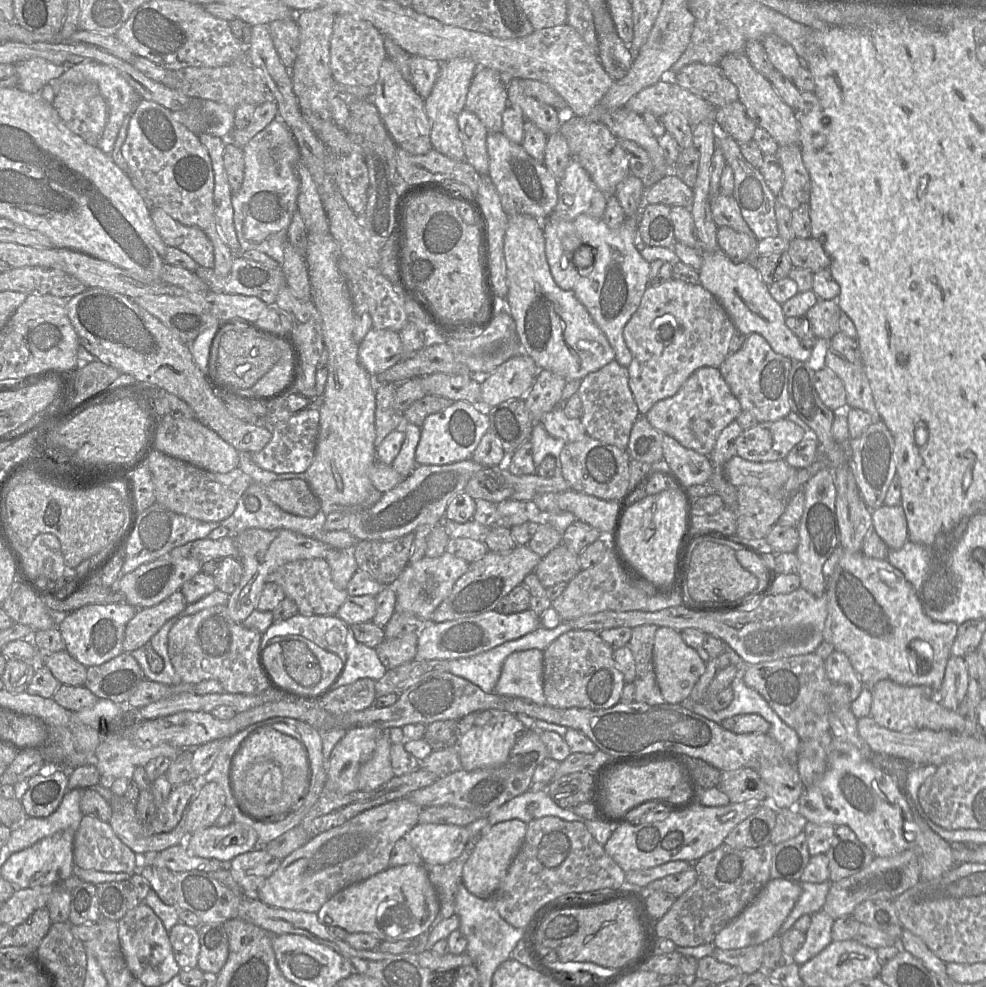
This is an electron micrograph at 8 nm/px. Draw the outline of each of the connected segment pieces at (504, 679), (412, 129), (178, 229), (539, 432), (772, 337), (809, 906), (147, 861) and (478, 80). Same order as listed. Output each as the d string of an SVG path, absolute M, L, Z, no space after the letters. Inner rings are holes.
M529 649L510 654L502 666L495 693L502 696L526 698L545 705L543 688L544 652Z
M389 57L381 64L379 79L369 99L378 109L389 134L399 148L413 155L426 154L433 148L430 139L430 121L425 110L424 99L416 92L414 86L403 78Z
M153 205L151 206L151 218L166 246L185 252L201 267L214 267L213 245L203 230L183 225L164 210Z
M535 423L530 436L532 443L533 462L537 468L545 457L552 456L555 458L555 473L554 477L561 478L562 466L560 461L560 453L565 446L562 439L551 436L542 423Z
M722 250L701 253L699 283L720 302L735 328L744 335L761 335L780 355L793 361L807 362L812 355L813 342L803 342L786 326L781 304L770 295L768 285L762 280L754 263L735 263Z
M799 880L798 884L802 889L801 895L796 901L790 914L779 928L776 934L777 936L781 937L787 930L793 928L794 923L802 915L812 915L822 910L832 882L810 883Z
M180 843L160 852L148 852L140 856L142 865L166 867L173 873L186 871L215 872L222 868L229 868L229 863L224 863L214 858L201 858L187 851L186 843Z
M479 67L471 80L465 107L478 116L488 132L502 132L503 112L508 105L504 77L495 70Z

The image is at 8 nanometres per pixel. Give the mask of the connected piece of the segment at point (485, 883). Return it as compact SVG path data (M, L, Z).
M519 819L489 824L463 867L462 883L470 893L479 898L488 899L498 889L512 860L522 846L526 832L527 824Z

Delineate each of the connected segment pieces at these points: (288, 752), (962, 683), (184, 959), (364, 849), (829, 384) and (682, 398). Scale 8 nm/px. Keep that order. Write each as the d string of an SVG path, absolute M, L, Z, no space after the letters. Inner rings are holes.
M277 722L257 728L232 760L235 793L250 813L271 823L297 813L308 794L311 771L309 750L294 726Z
M950 656L940 689L936 692L944 708L957 711L962 707L969 687L969 672L965 659Z
M179 922L169 931L169 940L181 969L196 968L200 952L197 928Z
M403 797L373 807L341 826L318 834L281 861L277 870L257 891L257 899L271 907L317 913L326 901L342 889L390 867L390 855L395 843L406 837L407 833L418 824L421 811L420 806Z
M828 368L815 371L814 386L823 404L833 412L842 411L848 407L842 381Z
M702 367L693 372L678 392L656 402L645 415L648 422L683 447L709 456L721 431L737 419L741 405L718 368Z

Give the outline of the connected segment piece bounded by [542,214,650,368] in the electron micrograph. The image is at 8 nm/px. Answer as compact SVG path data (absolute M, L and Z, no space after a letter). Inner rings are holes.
M581 214L573 220L549 217L542 223L546 258L555 282L563 290L574 293L605 334L615 352L615 360L628 368L632 356L625 343L623 329L640 305L648 287L650 271L650 263L641 256L637 248L638 216L626 218L618 229L611 229L603 219L586 214ZM569 234L577 234L582 242L580 247L584 245L590 247L592 258L589 258L589 261L584 260L578 265L576 252L564 251L562 239ZM586 262L590 262L590 267L583 268L582 272L581 266L585 266Z

